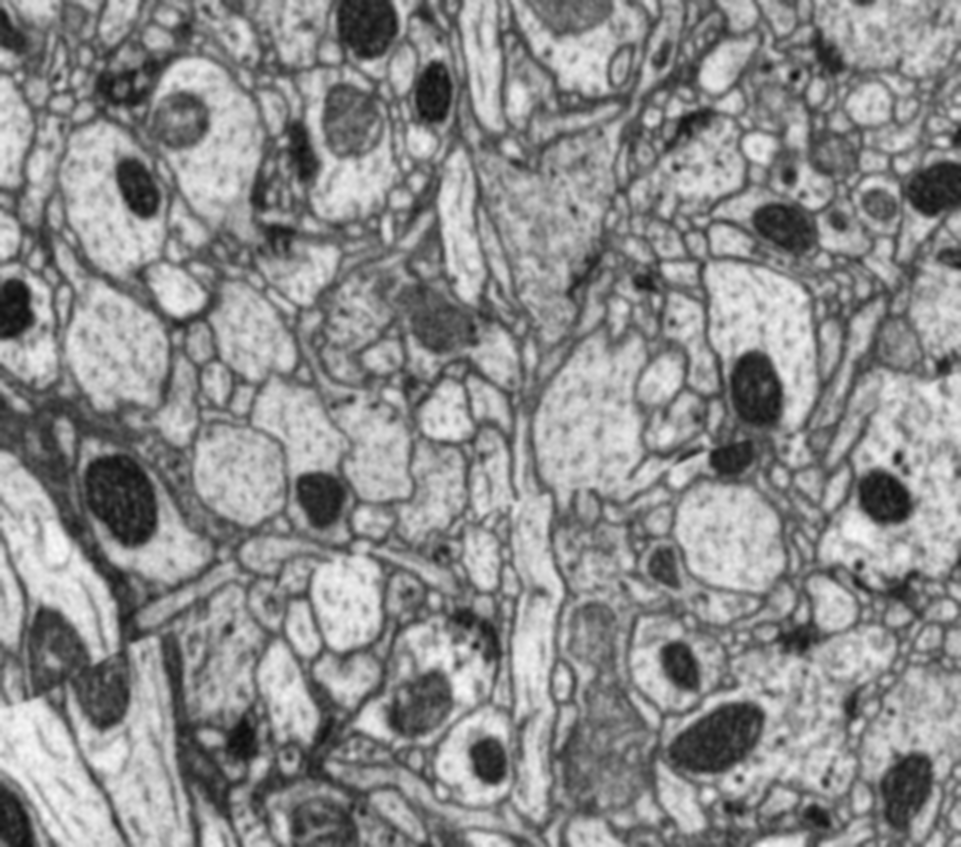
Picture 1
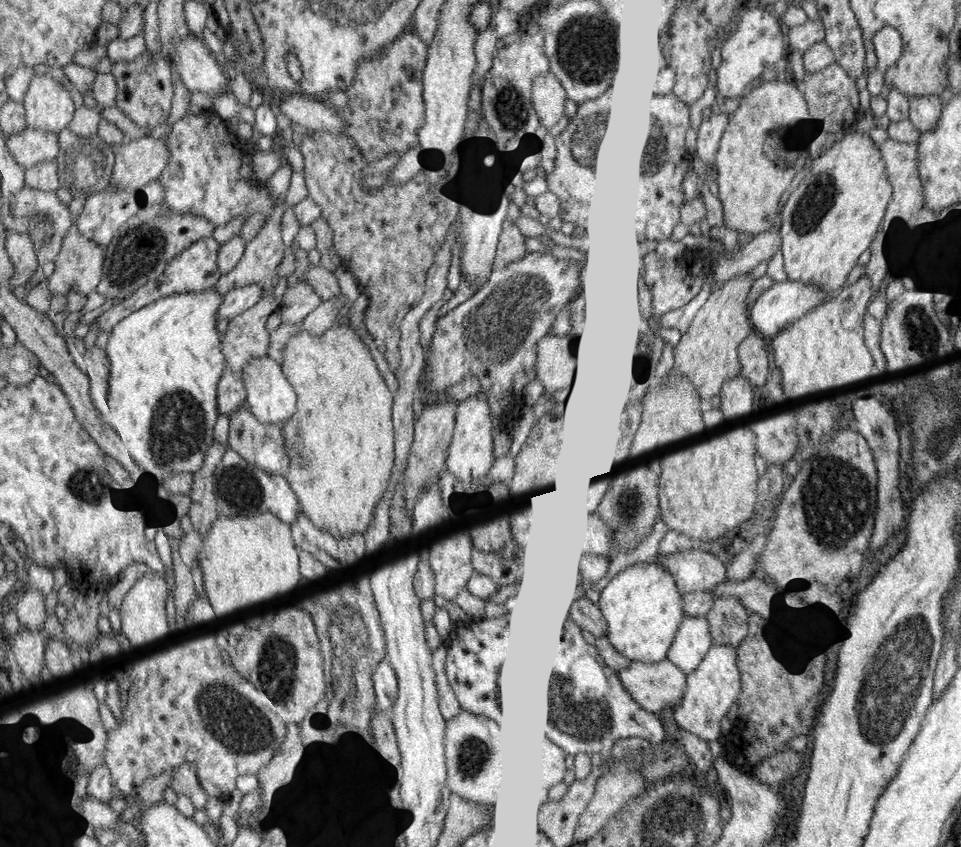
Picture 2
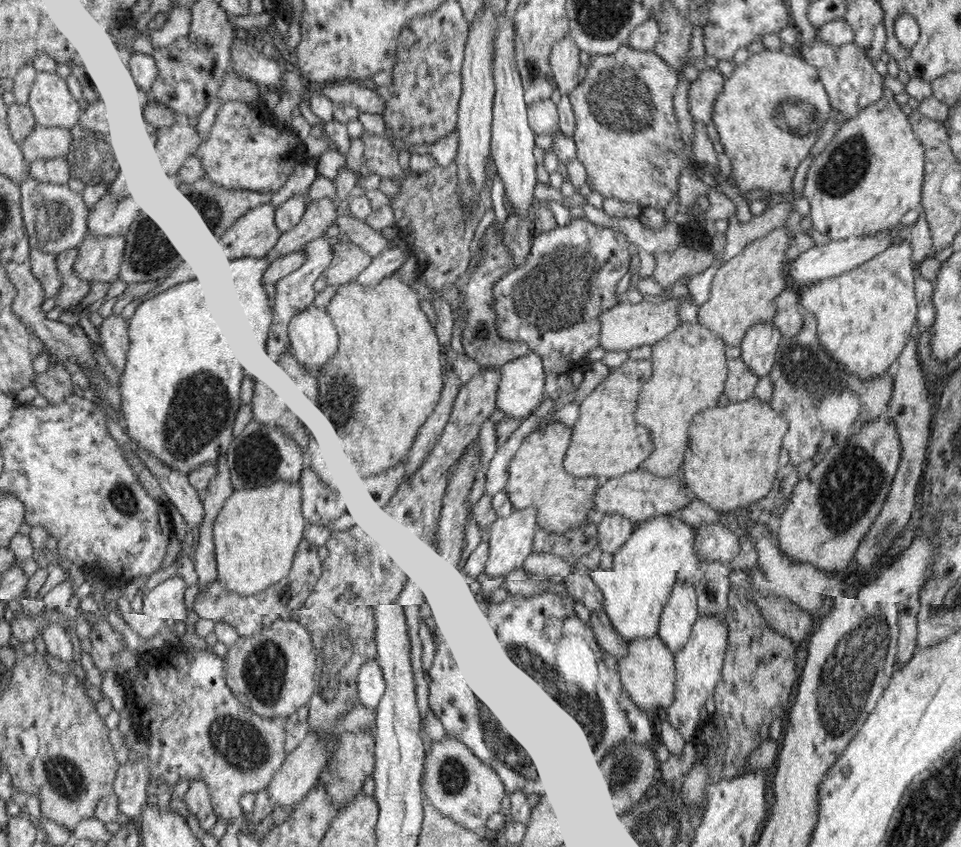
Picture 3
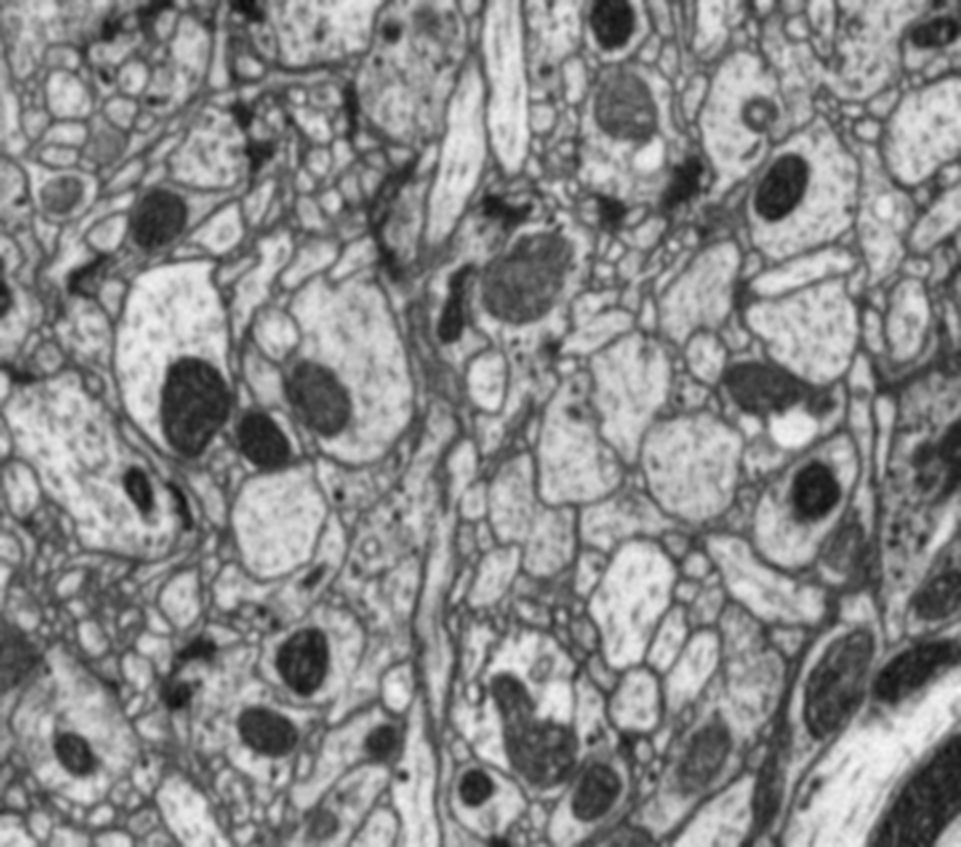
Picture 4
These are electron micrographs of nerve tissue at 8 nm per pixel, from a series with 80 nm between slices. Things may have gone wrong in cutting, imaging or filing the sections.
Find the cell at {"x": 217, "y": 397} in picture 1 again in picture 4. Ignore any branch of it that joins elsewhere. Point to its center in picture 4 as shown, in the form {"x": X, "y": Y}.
{"x": 706, "y": 353}

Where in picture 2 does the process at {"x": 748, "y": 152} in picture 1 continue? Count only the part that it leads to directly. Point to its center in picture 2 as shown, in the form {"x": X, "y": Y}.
{"x": 137, "y": 163}

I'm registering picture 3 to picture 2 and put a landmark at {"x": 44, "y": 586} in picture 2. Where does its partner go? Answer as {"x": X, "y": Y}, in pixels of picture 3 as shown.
{"x": 74, "y": 584}

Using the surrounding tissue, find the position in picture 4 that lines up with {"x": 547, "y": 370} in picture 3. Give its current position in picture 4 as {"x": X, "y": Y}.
{"x": 515, "y": 362}

